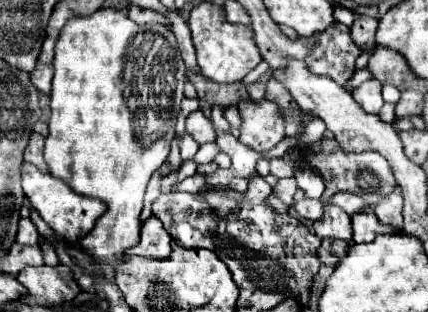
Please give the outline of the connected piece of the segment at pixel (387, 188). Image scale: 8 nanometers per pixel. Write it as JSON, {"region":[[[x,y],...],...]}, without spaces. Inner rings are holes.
{"region":[[[321,138],[319,142],[309,144],[307,148],[303,148],[303,152],[305,152],[305,162],[311,168],[315,168],[325,182],[325,192],[321,196],[321,202],[325,208],[333,204],[331,196],[337,192],[359,194],[367,204],[375,206],[379,200],[383,200],[387,194],[391,194],[397,184],[395,176],[391,172],[391,166],[377,152],[361,152],[361,154],[345,152],[335,140],[327,140],[327,138]]]}

